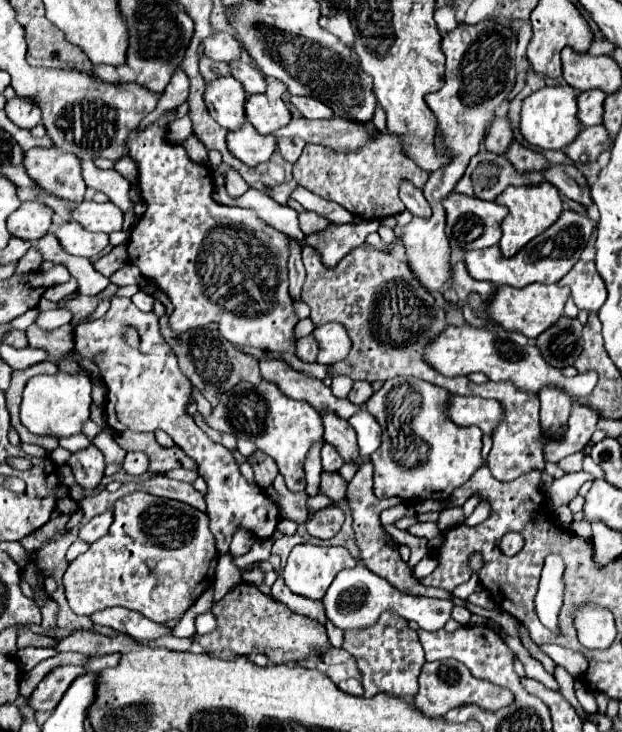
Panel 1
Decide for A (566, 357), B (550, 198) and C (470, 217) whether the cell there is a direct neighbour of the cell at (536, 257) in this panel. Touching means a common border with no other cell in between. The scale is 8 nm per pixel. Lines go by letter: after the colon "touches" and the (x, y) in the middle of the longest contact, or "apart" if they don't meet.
A: apart
B: touches (529, 241)
C: touches (479, 248)

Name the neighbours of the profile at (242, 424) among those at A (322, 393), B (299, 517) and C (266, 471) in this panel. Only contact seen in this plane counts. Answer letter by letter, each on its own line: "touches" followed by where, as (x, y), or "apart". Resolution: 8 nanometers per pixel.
A: touches (292, 398)
B: touches (287, 487)
C: touches (270, 458)

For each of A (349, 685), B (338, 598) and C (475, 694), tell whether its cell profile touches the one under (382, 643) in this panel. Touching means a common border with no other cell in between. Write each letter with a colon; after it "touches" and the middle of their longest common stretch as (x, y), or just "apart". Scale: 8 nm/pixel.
A: touches (362, 686)
B: touches (378, 618)
C: touches (417, 681)

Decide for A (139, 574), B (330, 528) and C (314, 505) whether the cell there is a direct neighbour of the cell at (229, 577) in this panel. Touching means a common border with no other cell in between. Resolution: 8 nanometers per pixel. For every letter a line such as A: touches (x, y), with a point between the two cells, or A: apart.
A: touches (215, 571)
B: apart
C: apart

